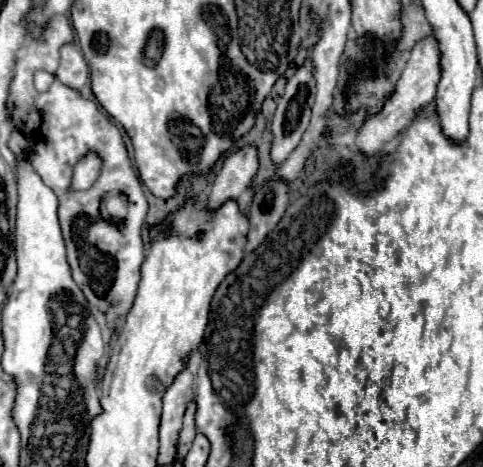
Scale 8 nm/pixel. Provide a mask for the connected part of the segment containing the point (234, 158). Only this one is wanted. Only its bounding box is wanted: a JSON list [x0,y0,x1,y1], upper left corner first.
[208,146,258,210]

